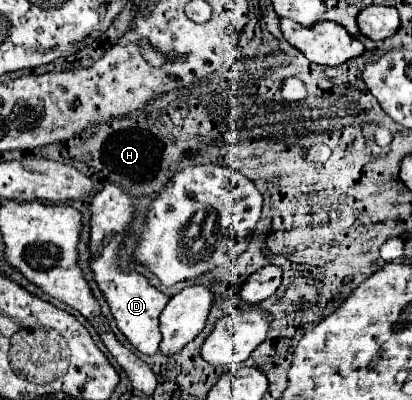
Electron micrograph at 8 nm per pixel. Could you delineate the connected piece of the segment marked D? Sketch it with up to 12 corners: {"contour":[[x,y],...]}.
{"contour":[[121,185],[91,199],[91,269],[119,331],[159,351],[169,297],[119,267],[137,207]]}

